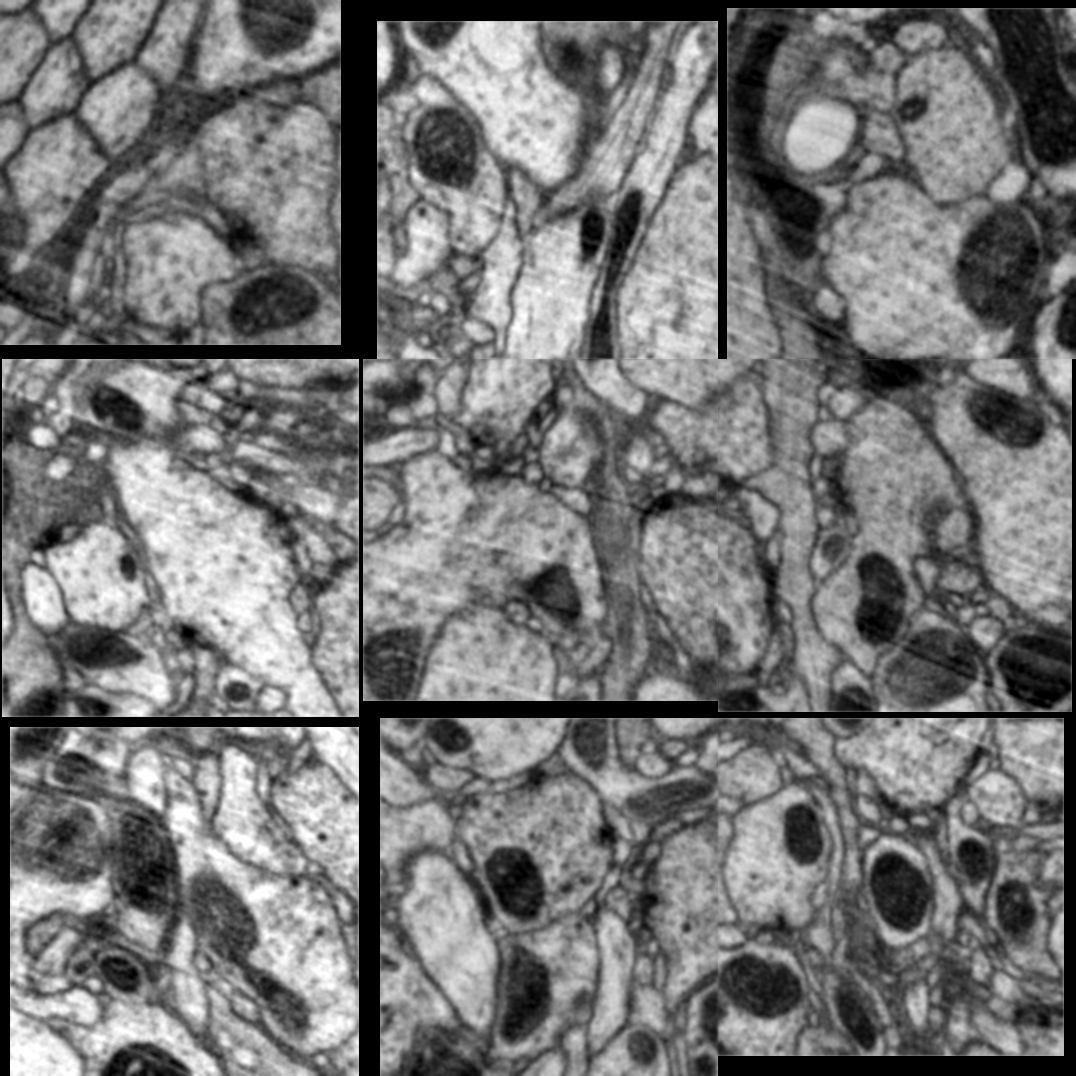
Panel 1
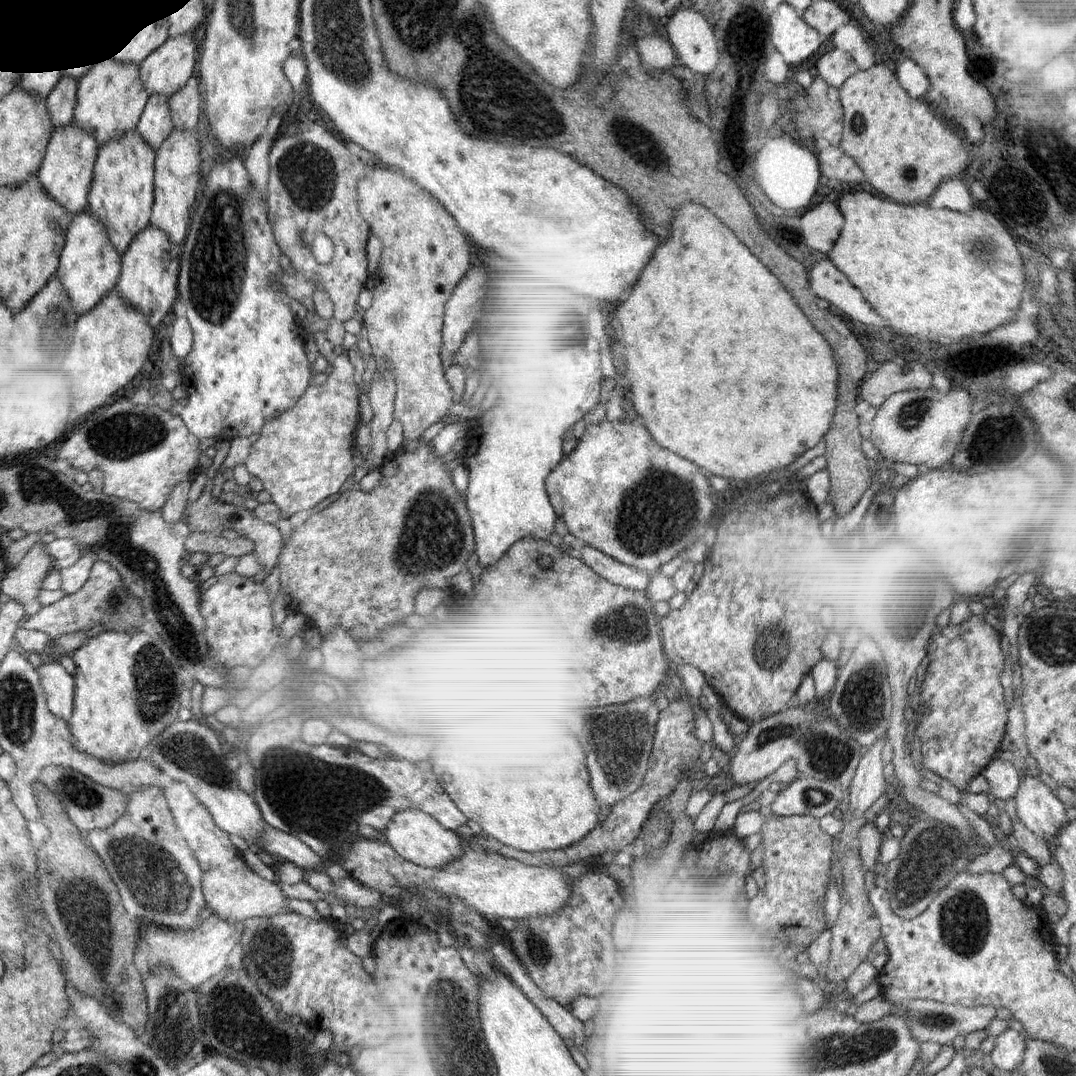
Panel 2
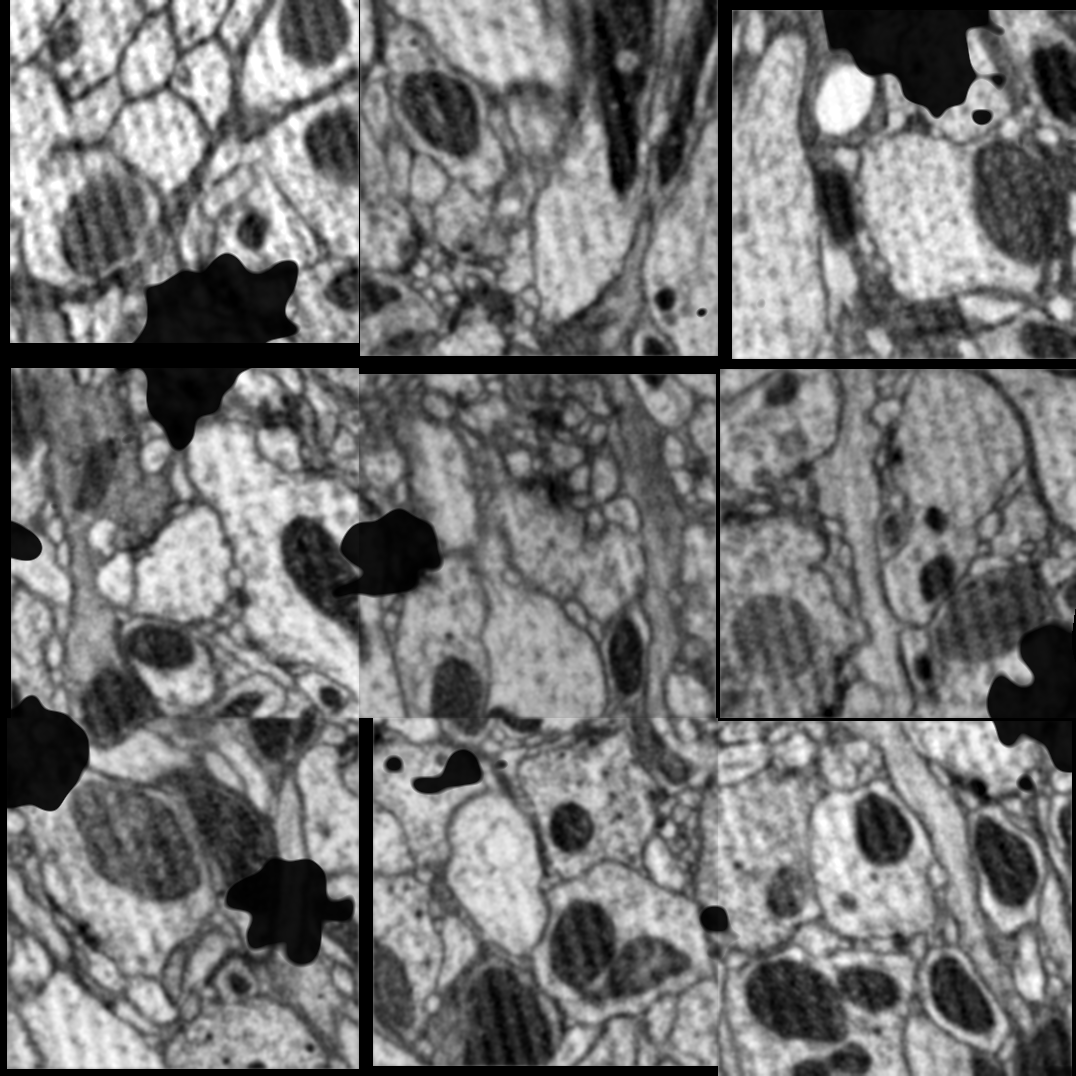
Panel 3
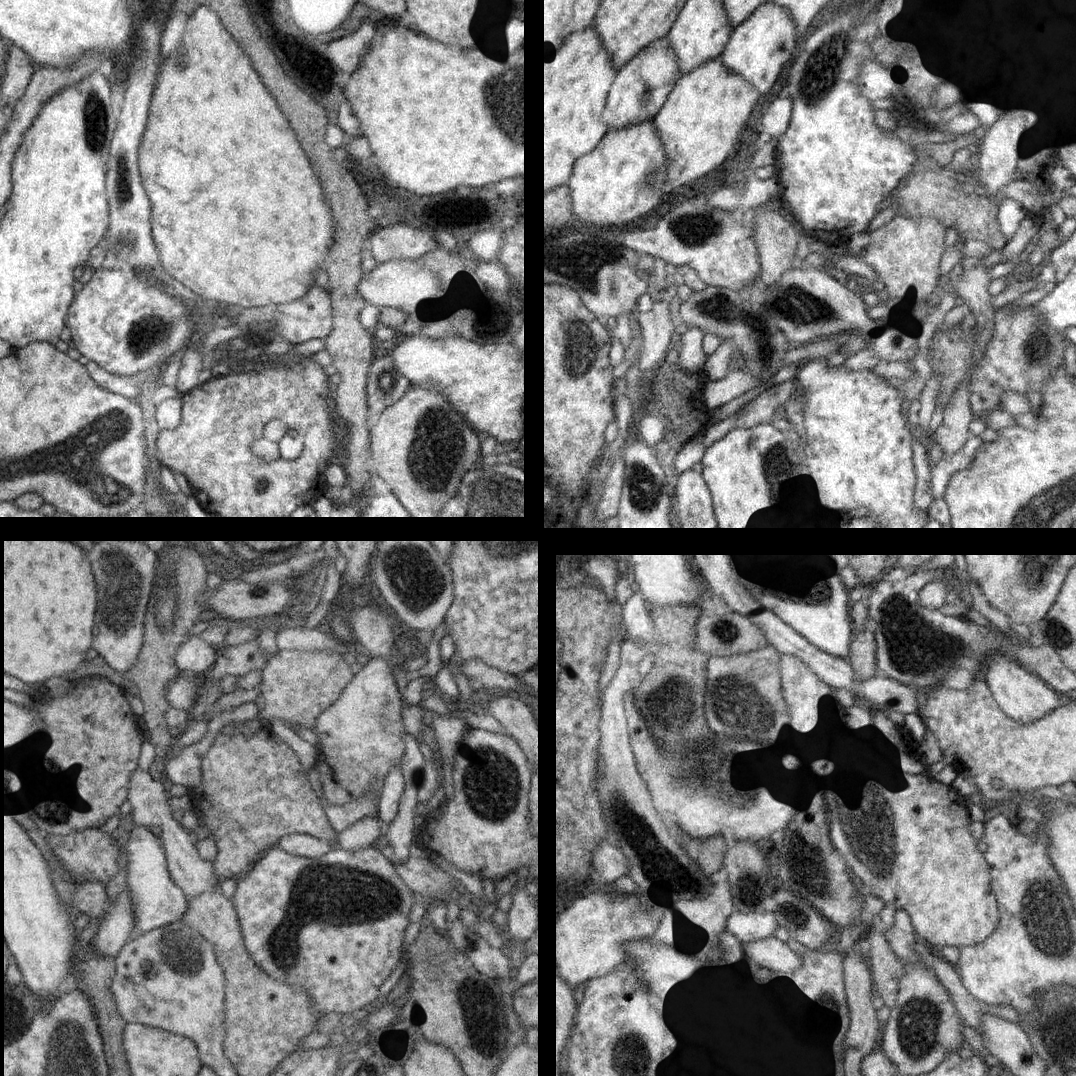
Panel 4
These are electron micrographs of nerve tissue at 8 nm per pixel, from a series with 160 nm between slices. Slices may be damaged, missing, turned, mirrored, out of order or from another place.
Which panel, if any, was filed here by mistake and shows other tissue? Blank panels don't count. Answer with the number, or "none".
none

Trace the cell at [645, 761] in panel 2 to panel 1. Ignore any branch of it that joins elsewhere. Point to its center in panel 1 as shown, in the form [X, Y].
[590, 749]

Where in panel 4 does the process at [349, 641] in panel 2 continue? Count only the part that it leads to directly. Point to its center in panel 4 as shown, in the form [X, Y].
[953, 433]

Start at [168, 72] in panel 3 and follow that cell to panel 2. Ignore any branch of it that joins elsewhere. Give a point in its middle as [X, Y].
[92, 263]

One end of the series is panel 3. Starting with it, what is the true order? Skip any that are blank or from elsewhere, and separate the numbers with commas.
3, 1, 4, 2

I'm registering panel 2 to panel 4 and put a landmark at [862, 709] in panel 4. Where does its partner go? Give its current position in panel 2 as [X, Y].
[251, 855]

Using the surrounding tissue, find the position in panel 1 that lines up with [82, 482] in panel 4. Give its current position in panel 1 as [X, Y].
[559, 605]

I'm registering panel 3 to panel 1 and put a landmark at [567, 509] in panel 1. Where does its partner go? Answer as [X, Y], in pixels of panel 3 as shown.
[623, 522]

